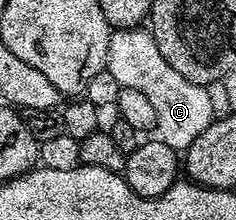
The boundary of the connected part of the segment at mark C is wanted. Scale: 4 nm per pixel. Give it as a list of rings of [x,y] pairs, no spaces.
[[[116,29],[109,40],[105,69],[111,73],[113,80],[117,80],[120,88],[137,88],[137,92],[143,93],[152,102],[157,112],[155,130],[158,141],[169,144],[169,148],[176,152],[186,151],[217,117],[213,103],[209,101],[207,87],[185,80],[181,72],[169,68],[169,60],[161,56],[161,48],[157,48],[150,29]]]

